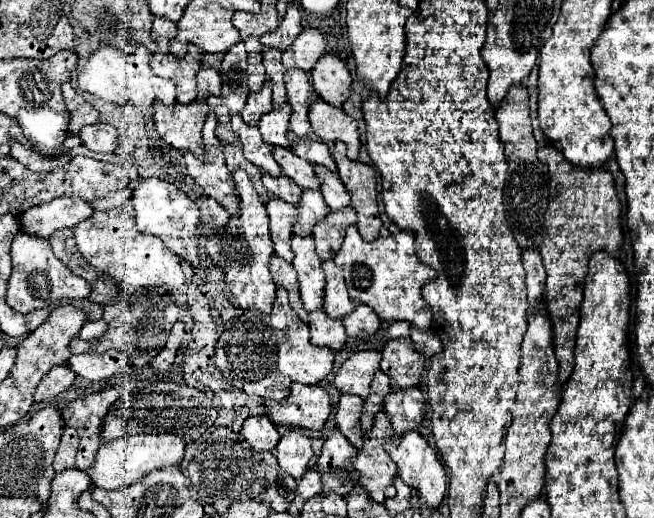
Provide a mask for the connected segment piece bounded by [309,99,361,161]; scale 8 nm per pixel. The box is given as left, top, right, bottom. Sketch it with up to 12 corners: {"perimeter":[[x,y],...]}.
{"perimeter":[[317,99],[309,109],[313,133],[325,143],[343,141],[357,161],[357,121]]}

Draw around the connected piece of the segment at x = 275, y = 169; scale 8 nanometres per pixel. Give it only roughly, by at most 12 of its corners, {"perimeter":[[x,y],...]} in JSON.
{"perimeter":[[231,117],[231,129],[239,135],[243,155],[255,167],[281,177],[255,125]]}

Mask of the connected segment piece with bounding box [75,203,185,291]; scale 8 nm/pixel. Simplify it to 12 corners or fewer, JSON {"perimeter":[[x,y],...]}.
{"perimeter":[[131,203],[75,229],[79,253],[131,289],[177,289],[181,259]]}

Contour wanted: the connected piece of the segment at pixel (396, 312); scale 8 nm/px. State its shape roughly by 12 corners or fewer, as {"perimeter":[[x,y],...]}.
{"perimeter":[[349,227],[335,263],[379,319],[431,329],[421,289],[437,271],[399,231]]}

